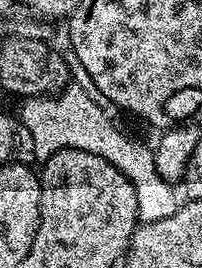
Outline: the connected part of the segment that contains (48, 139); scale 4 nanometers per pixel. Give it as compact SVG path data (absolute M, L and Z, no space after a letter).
M73 83L63 88L61 95L29 96L25 98L19 119L32 134L35 156L45 159L60 148L79 148L84 152L96 153L109 164L115 165L132 181L136 189L136 201L139 218L146 223L170 217L178 211L180 199L177 199L168 181L163 180L156 171L155 150L138 141L130 139L111 123L100 107L101 102L87 89Z

